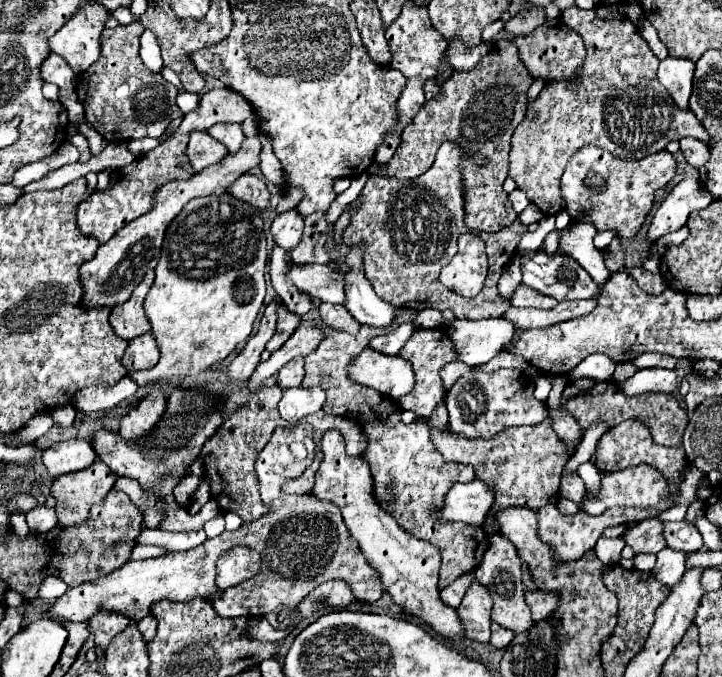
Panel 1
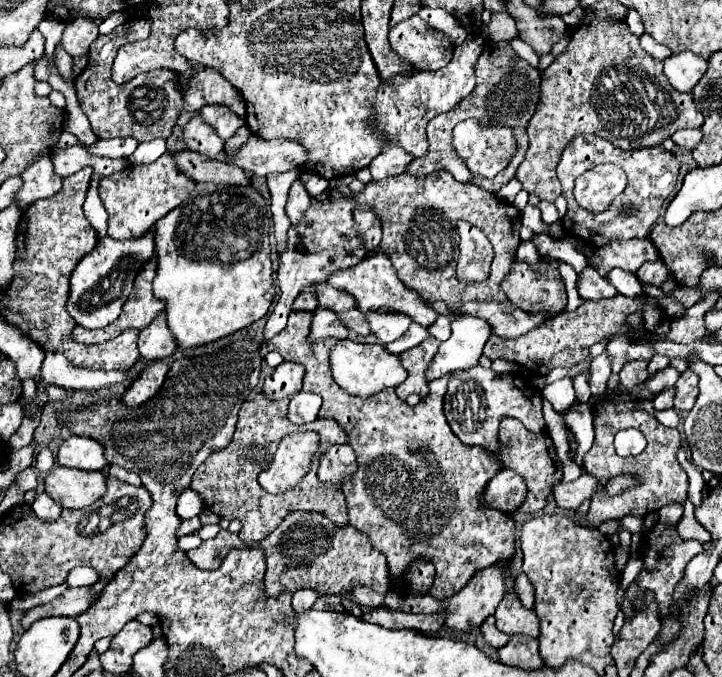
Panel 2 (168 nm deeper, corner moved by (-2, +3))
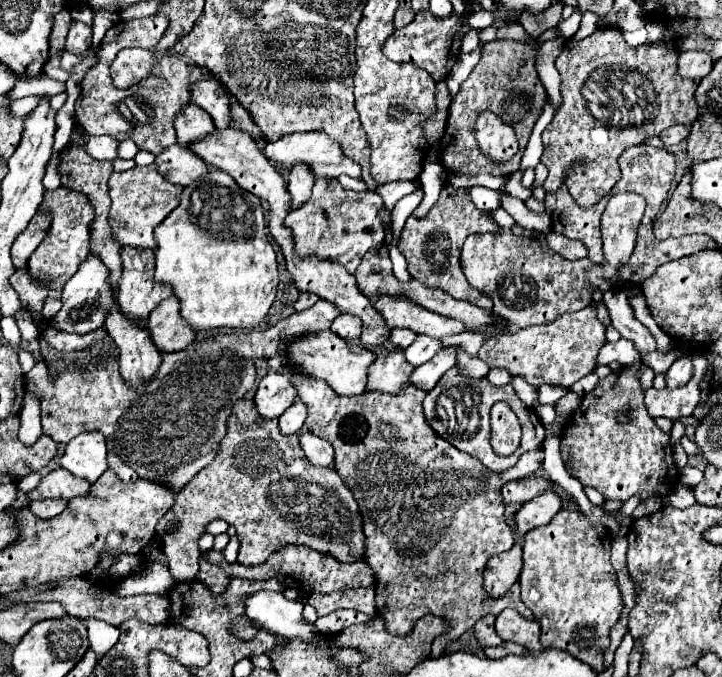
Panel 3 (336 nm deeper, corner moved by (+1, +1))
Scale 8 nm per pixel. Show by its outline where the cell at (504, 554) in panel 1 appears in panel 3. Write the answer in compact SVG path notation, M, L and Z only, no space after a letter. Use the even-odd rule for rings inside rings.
M505 609L497 615L495 629L503 641L513 641L529 649L531 653L541 651L539 643L539 623L535 619L525 619L521 617L515 609Z

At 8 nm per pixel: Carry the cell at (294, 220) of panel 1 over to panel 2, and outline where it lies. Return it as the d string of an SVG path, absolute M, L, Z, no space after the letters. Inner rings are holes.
M296 179L290 187L290 193L288 193L288 203L286 203L286 213L290 217L292 223L298 223L302 217L304 217L304 211L308 209L310 205L310 195L306 191L306 187L302 185L300 179Z

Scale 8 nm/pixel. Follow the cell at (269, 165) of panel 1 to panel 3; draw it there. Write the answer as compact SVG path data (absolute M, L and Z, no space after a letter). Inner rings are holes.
M299 293L299 299L295 301L293 307L295 307L295 311L305 311L305 309L313 307L317 301L319 301L319 297L313 293Z

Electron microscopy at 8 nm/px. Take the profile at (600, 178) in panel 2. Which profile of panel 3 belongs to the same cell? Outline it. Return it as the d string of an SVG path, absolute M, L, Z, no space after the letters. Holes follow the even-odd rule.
M615 27L599 29L583 41L565 41L555 67L561 75L561 105L557 107L553 121L543 131L541 163L549 169L543 189L545 193L551 193L564 184L581 207L593 207L611 193L613 185L621 179L617 160L623 149L641 145L647 139L661 135L667 127L691 125L699 117L695 101L697 83L675 75L677 51L665 51L659 45L631 47Z

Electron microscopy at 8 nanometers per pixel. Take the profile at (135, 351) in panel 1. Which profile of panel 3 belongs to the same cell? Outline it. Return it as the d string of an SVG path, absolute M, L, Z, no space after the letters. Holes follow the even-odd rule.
M175 295L161 301L157 309L153 309L147 321L147 329L159 353L181 351L193 343L195 337L195 331L189 329L189 325L179 317L179 301Z

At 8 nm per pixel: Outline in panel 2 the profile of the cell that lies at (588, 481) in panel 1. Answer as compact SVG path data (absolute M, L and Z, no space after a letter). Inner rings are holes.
M577 403L564 417L564 423L569 426L578 442L576 463L582 467L584 455L594 443L593 413L587 404Z

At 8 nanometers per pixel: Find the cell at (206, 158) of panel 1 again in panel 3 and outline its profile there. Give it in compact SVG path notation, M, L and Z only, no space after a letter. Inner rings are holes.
M191 103L185 107L183 113L175 117L175 131L177 131L177 143L189 147L191 143L197 143L205 139L209 133L213 133L215 125L203 109Z

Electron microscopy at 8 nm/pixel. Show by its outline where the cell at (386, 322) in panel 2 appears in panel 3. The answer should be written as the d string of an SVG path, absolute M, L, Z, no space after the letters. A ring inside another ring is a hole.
M391 329L389 333L389 343L397 349L405 349L407 345L411 345L415 339L415 333L411 329Z

